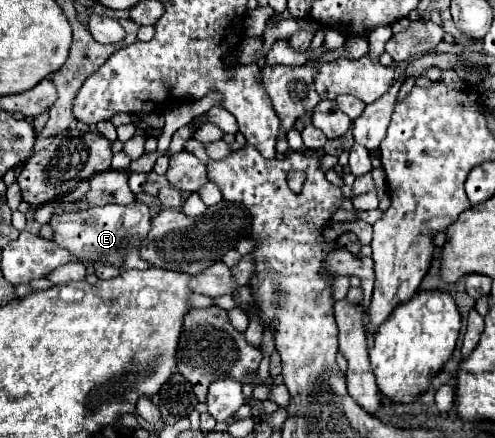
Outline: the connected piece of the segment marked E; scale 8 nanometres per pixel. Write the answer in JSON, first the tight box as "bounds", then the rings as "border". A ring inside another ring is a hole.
{"bounds":[48,203,152,279],"border":[[[130,203],[130,205],[90,207],[86,211],[66,215],[52,215],[52,221],[48,225],[54,227],[54,243],[72,251],[74,255],[90,257],[94,261],[98,279],[112,279],[124,269],[150,267],[138,255],[138,247],[150,231],[150,219],[152,217],[146,205]]]}

